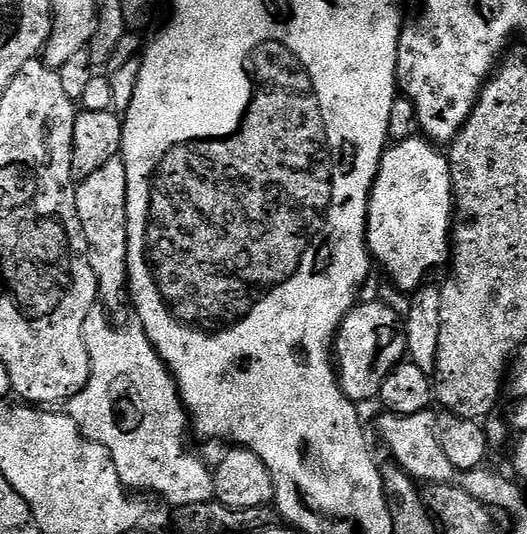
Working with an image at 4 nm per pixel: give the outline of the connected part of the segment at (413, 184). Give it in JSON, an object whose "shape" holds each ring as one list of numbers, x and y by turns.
{"shape":[[417,136,389,145,380,161,380,172,372,185,372,199,368,202,368,250,373,259,392,277,400,290,415,292,429,281,428,274,450,262,450,239,454,225,452,177,448,159,439,154,427,137]]}

